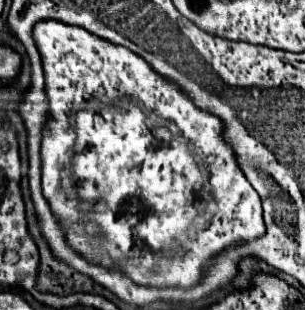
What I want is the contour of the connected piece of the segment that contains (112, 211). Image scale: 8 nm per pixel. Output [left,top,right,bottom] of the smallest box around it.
[32,19,266,287]

